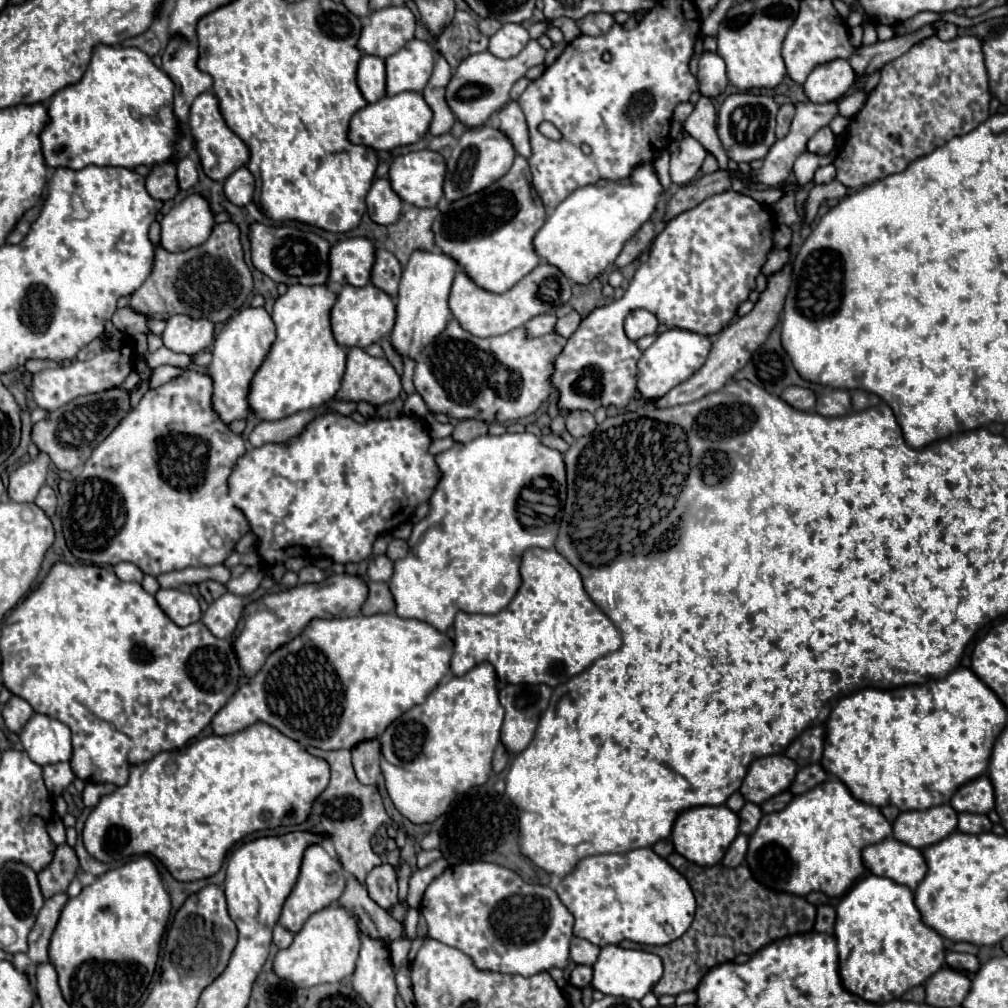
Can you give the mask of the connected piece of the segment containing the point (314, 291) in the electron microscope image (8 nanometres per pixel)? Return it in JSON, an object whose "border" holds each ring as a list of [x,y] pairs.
{"border":[[[322,285],[288,287],[288,291],[276,299],[272,311],[276,341],[254,373],[248,391],[248,407],[258,419],[278,421],[298,411],[322,407],[340,389],[346,349],[336,343],[330,329],[330,307],[334,299],[336,293]]]}

